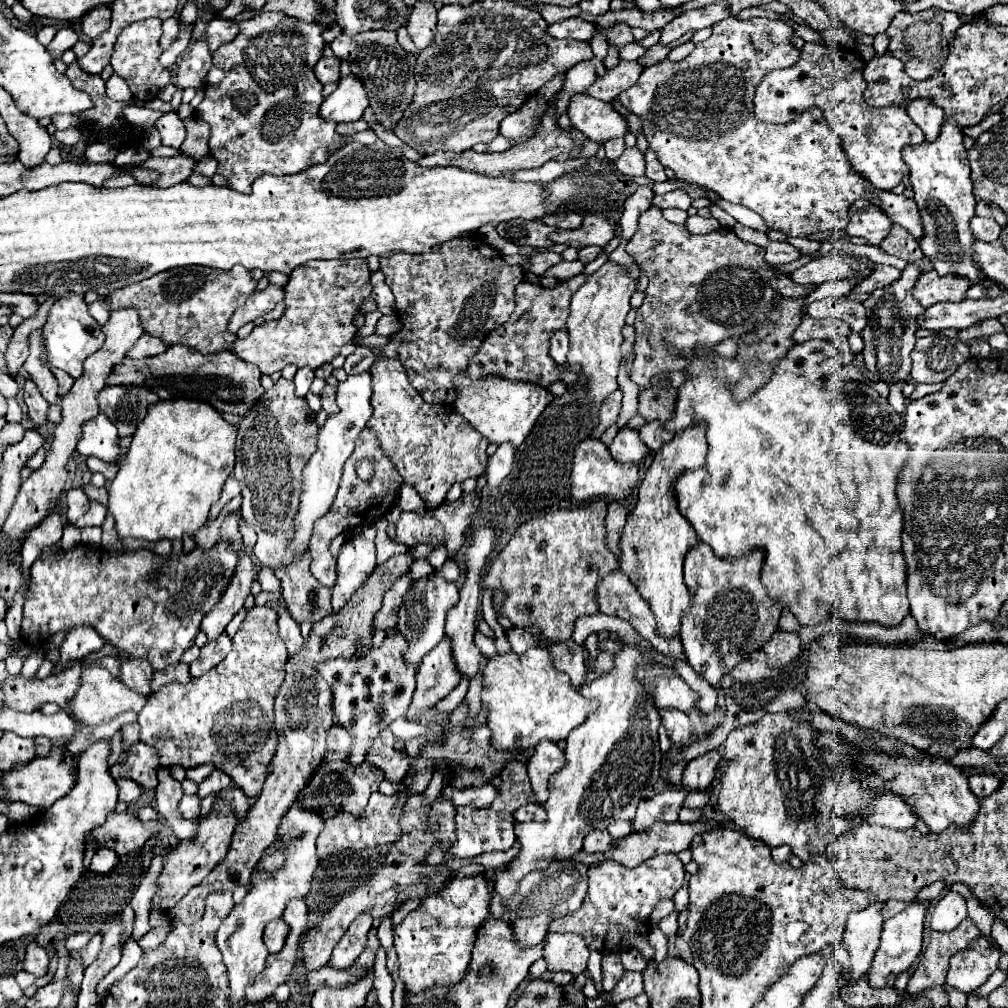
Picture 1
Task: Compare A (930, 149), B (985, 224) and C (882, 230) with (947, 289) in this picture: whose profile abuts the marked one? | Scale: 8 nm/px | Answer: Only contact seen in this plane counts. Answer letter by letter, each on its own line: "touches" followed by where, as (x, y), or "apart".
A: touches (953, 274)
B: apart
C: apart

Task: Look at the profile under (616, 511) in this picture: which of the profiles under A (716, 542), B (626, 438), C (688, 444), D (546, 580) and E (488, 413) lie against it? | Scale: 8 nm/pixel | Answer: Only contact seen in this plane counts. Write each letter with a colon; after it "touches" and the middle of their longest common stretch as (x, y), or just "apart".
A: apart
B: apart
C: touches (623, 532)
D: touches (606, 532)
E: apart

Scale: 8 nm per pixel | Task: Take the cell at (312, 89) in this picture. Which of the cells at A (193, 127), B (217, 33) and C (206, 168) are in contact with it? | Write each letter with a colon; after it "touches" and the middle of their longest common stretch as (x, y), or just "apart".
A: touches (209, 130)
B: touches (230, 41)
C: touches (216, 161)

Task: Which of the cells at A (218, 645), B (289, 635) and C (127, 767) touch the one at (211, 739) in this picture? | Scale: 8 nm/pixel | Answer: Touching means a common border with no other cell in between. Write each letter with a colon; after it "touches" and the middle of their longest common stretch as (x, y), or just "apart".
A: touches (217, 664)
B: touches (281, 637)
C: touches (153, 749)

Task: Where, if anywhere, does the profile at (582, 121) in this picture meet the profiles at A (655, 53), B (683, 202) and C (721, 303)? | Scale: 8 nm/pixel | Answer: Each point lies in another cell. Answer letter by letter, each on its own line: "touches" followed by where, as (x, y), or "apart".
A: apart
B: apart
C: apart

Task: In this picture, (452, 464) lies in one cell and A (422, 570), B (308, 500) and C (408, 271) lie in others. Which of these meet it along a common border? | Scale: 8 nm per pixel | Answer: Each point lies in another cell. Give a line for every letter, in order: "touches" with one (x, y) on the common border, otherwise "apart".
A: apart
B: touches (371, 398)
C: touches (409, 380)

